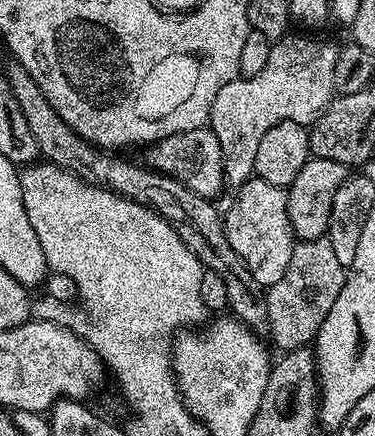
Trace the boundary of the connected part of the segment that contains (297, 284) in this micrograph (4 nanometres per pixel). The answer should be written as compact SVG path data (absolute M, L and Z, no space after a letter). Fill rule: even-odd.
M329 237L299 241L295 245L284 276L280 276L280 280L266 292L270 321L268 334L274 337L279 351L301 350L313 343L320 324L324 324L324 316L328 316L332 304L336 304L336 296L340 296L340 288L344 288L346 272L347 267L340 264L340 256L336 256Z

